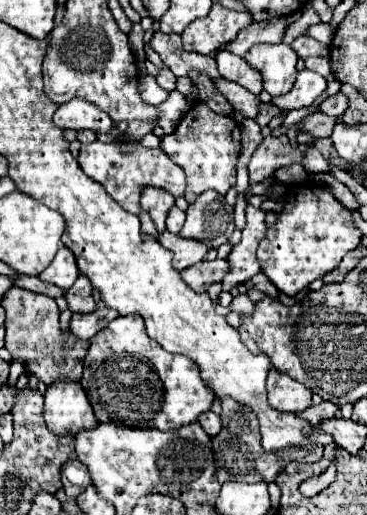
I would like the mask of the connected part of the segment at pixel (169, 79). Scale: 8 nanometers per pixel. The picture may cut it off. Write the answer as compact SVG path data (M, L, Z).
M161 69L159 77L157 77L157 83L159 83L165 91L173 91L173 89L175 89L175 81L177 81L177 77L175 77L169 69Z

